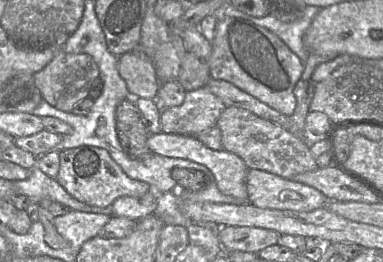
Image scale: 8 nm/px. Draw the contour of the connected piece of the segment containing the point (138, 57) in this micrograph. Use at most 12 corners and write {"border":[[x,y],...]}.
{"border":[[141,51],[118,57],[132,98],[156,99],[161,84]]}

